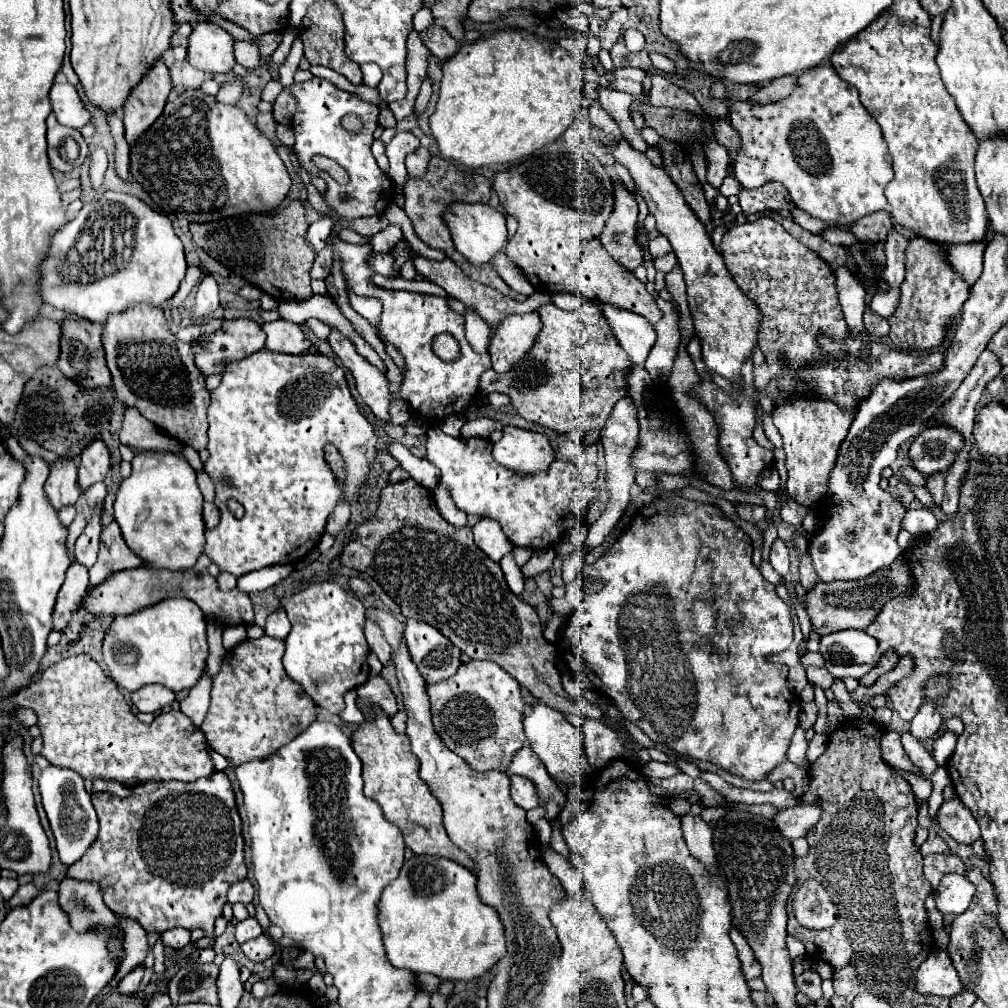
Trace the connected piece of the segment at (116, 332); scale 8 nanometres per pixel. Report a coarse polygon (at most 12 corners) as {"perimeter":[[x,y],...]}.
{"perimeter":[[162,308],[112,314],[102,342],[116,396],[206,448],[206,376]]}

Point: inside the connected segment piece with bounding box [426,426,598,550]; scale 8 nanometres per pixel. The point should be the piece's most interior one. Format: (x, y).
(534, 513)

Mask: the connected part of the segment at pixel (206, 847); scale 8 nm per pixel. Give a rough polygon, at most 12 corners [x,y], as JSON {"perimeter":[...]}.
{"perimeter":[[224,772],[94,792],[68,868],[146,932],[214,938],[248,874]]}

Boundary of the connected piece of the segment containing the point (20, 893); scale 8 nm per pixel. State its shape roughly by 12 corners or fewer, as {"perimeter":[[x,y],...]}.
{"perimeter":[[34,884],[20,886],[8,904],[28,904],[38,890]]}

